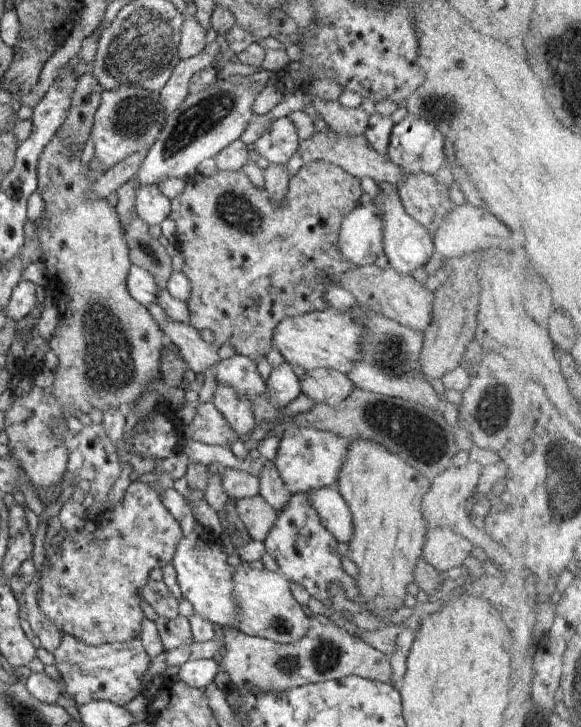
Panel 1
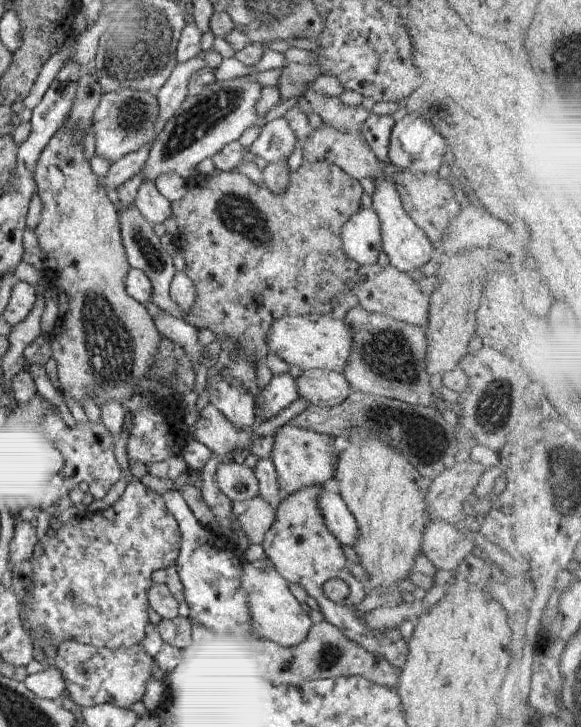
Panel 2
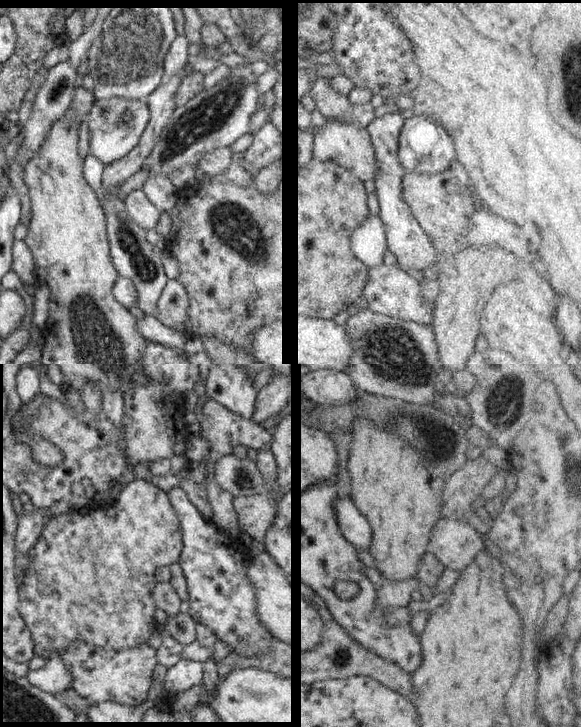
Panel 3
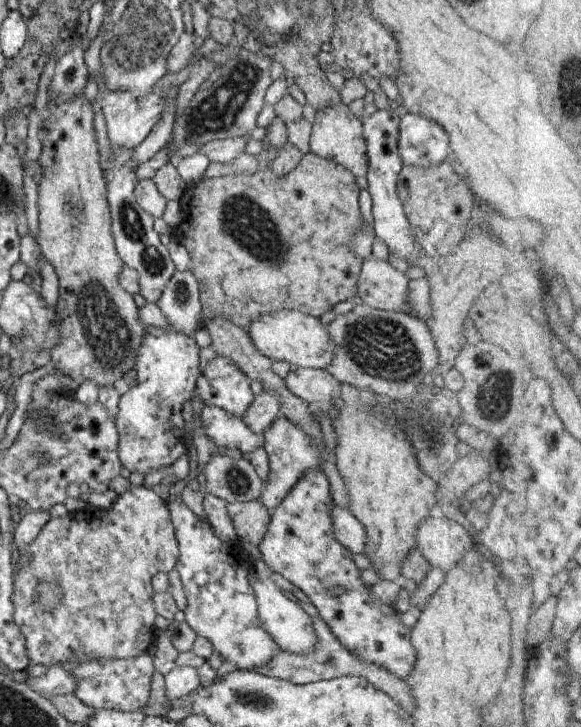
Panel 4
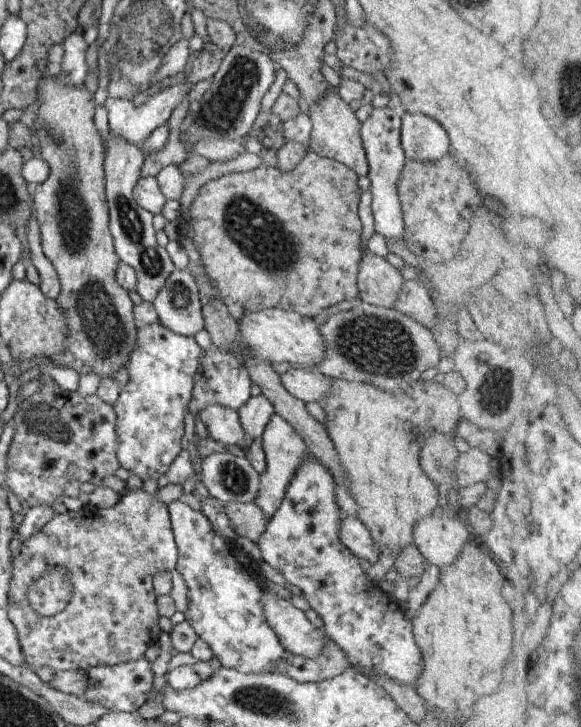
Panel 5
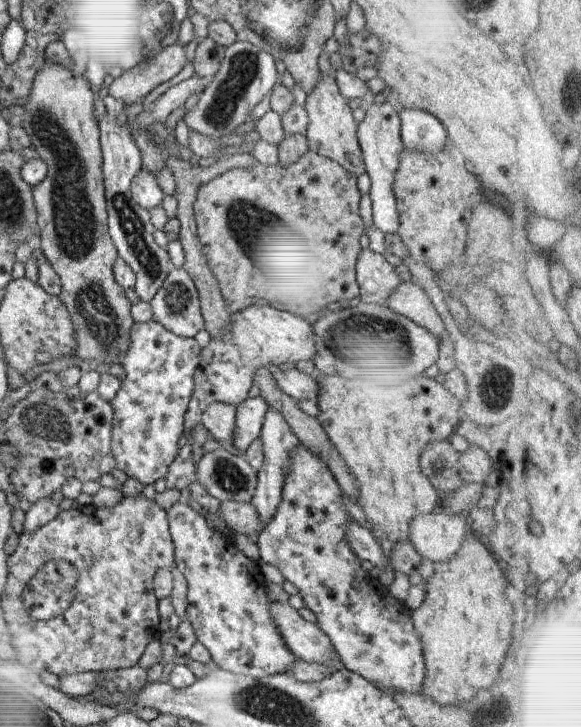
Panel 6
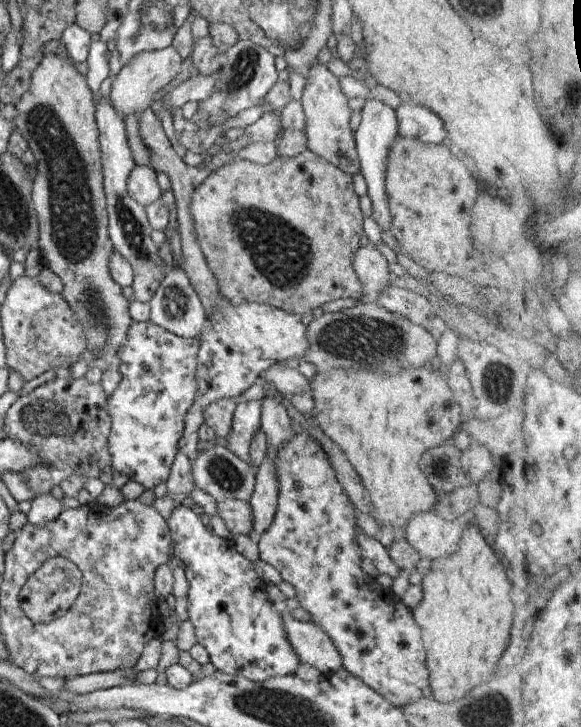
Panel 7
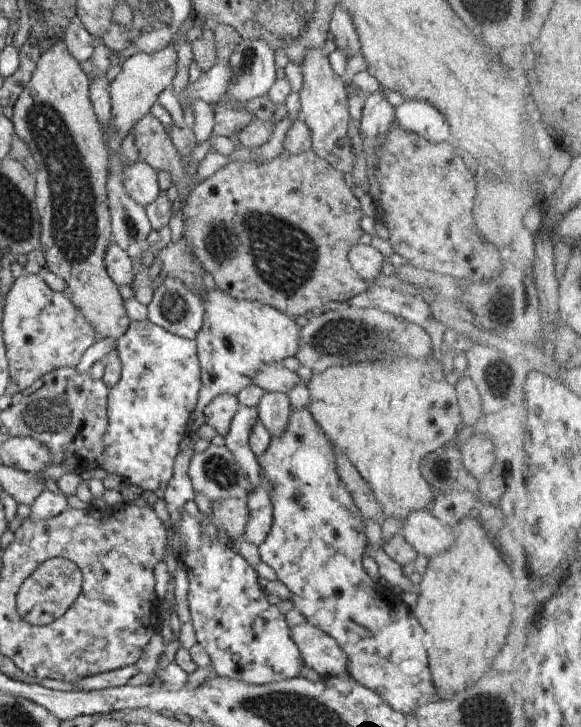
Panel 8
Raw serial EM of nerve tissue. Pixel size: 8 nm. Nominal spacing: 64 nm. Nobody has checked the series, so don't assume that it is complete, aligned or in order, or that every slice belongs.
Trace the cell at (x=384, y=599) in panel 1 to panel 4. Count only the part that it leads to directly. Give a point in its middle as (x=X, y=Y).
(x=389, y=494)

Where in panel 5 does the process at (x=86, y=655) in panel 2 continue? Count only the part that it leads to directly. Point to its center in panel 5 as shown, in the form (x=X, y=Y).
(x=124, y=688)

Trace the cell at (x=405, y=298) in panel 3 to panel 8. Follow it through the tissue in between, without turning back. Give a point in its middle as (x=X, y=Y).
(x=367, y=261)

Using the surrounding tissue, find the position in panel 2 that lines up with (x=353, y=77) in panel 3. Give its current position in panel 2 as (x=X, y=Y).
(x=346, y=75)

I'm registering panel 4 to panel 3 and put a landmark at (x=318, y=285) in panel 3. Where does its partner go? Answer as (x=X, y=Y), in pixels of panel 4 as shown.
(x=311, y=283)

